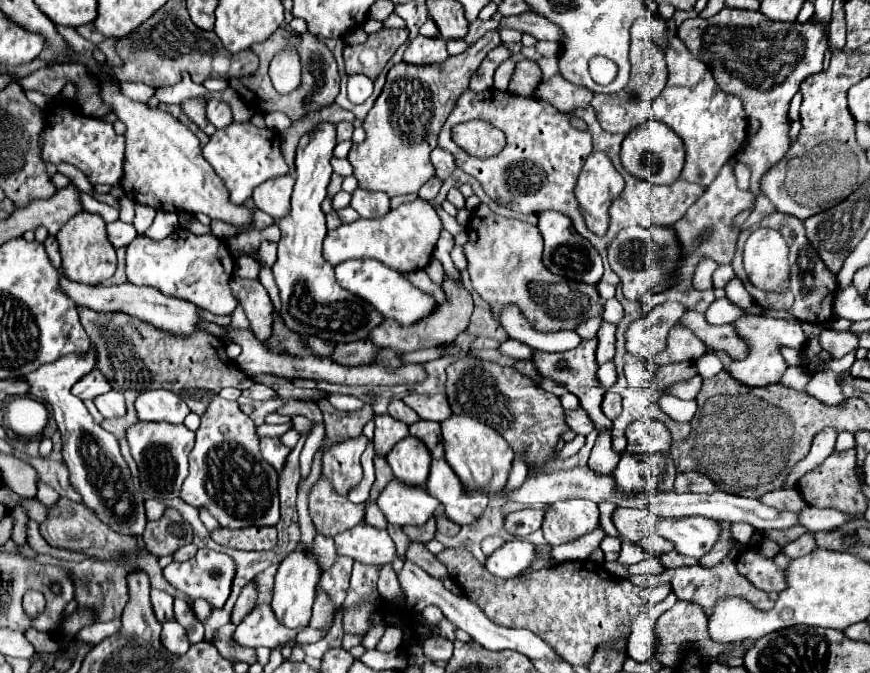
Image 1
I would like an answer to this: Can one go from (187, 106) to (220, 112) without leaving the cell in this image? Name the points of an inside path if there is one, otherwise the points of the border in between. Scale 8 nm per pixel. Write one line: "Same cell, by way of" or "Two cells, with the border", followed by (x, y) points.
Two cells, with the border (208, 101), (206, 107), (206, 117), (208, 118), (208, 121), (210, 121), (210, 123), (212, 123), (212, 125), (216, 127), (217, 130)

